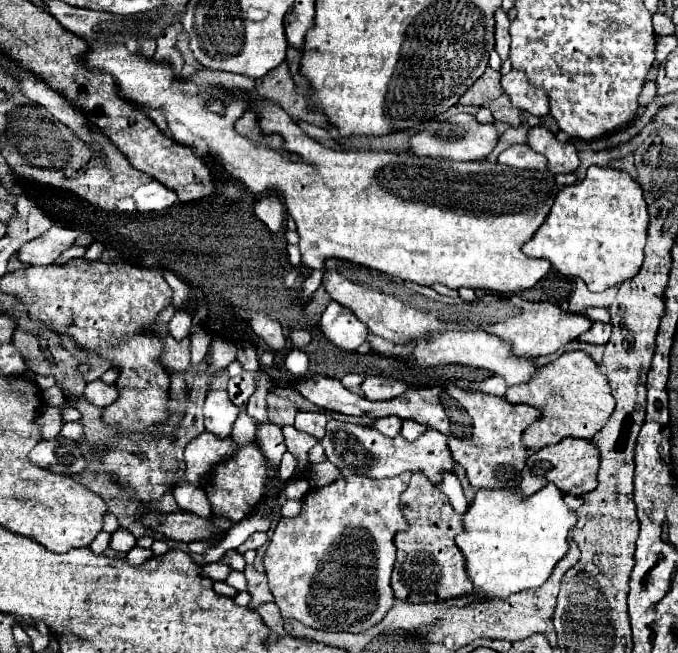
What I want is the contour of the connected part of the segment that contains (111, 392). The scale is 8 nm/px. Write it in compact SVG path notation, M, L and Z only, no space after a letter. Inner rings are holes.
M97 379L93 383L87 383L87 387L83 391L83 397L97 407L107 407L111 401L115 401L117 391L115 391L115 387L109 387L109 385L105 385L103 381Z

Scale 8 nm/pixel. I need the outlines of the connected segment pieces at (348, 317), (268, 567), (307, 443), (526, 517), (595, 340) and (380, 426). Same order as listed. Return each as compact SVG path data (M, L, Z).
M331 301L321 315L321 331L333 345L351 351L359 349L369 335L367 325L357 315L351 315L347 307L335 301Z
M409 471L391 479L339 477L323 489L311 489L301 499L301 515L281 519L277 523L263 563L269 589L285 619L297 619L303 625L321 631L359 633L373 627L387 615L393 605L393 591L389 587L395 563L393 535L407 527L407 521L399 511L399 495L407 489L409 479Z
M285 425L283 427L283 435L285 435L285 443L287 443L287 449L295 455L297 459L297 471L295 471L295 477L297 479L303 479L305 477L305 471L309 467L309 449L317 443L317 439L311 439L311 435L303 435L301 431L295 431L293 425Z
M555 485L543 487L529 499L521 499L505 489L503 491L479 489L467 513L463 515L463 533L455 537L455 543L463 551L463 557L467 561L465 565L467 575L473 583L473 593L463 595L461 599L465 599L467 603L481 603L481 601L487 603L495 599L507 599L509 595L523 589L541 587L551 575L555 563L567 553L567 535L573 525L575 515L563 505L561 491Z
M593 323L589 331L579 335L579 343L591 343L591 345L605 345L611 337L611 323Z
M381 417L373 421L373 429L377 429L379 433L387 435L387 437L395 437L399 435L401 429L401 419L399 417Z

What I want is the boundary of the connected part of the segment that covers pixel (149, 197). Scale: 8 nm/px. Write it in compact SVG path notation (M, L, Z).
M151 181L149 185L139 187L133 193L133 199L135 199L137 209L141 213L147 213L147 211L163 211L163 209L179 203L177 191L171 191L171 187L165 187L163 183L157 183L157 181Z

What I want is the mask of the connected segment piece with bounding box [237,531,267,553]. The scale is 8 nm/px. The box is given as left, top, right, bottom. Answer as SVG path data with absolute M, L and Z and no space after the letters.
M257 531L257 533L253 533L237 551L239 553L245 553L247 549L259 549L261 545L265 545L267 543L267 533L265 531Z

